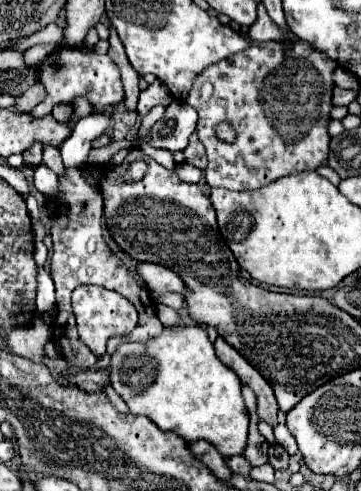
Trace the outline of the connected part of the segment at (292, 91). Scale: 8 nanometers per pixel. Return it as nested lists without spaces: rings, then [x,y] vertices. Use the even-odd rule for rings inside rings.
[[[307,42],[253,44],[241,54],[229,56],[209,66],[195,80],[193,90],[189,92],[189,98],[187,98],[187,104],[199,112],[197,136],[207,148],[207,156],[209,156],[209,166],[205,170],[207,184],[243,192],[243,190],[255,190],[259,186],[265,186],[269,182],[275,182],[291,174],[327,166],[329,140],[331,140],[327,132],[327,124],[329,124],[329,110],[333,108],[331,92],[335,86],[333,82],[335,68],[337,68],[335,60],[327,58],[327,54],[323,52],[313,50],[313,46]],[[203,82],[213,84],[213,94],[209,100],[199,98]],[[221,122],[229,122],[235,128],[237,140],[233,144],[227,144],[215,136],[215,126]]]

